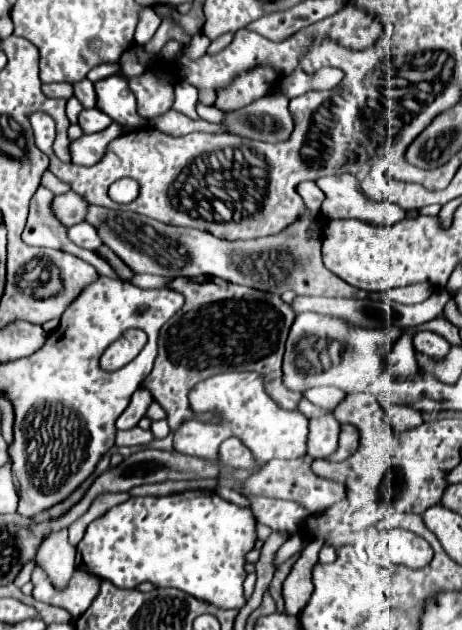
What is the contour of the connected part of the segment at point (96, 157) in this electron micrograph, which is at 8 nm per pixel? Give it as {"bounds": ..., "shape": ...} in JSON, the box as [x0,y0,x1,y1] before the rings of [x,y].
{"bounds":[71,122,123,166],"shape":[[[115,122],[107,130],[101,130],[99,134],[83,134],[79,140],[71,142],[73,162],[81,164],[81,166],[97,164],[105,156],[107,146],[121,134],[123,134],[123,126],[119,126]]]}

